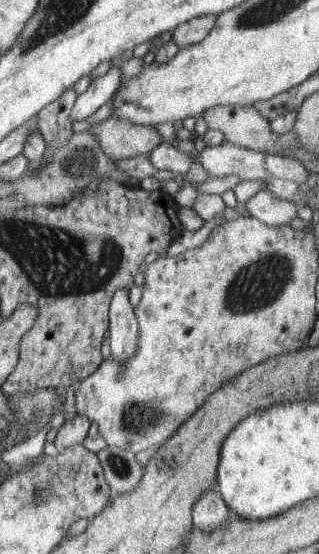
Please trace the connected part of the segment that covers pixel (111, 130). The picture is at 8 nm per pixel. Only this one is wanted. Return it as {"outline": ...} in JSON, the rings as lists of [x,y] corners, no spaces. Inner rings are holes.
{"outline":[[[109,118],[93,124],[89,132],[110,158],[132,158],[151,152],[162,144],[162,137],[152,126],[137,125],[127,119]]]}

